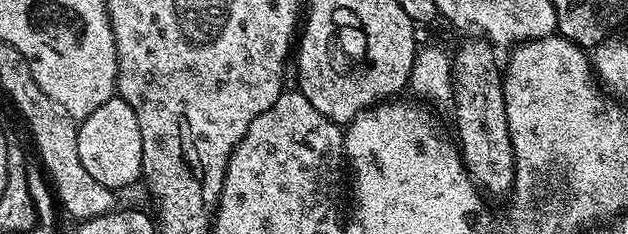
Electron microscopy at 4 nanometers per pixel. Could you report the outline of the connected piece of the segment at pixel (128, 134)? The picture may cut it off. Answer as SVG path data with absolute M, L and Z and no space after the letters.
M120 97L107 100L95 113L91 113L87 118L80 120L77 129L77 152L79 161L99 185L107 185L114 189L129 187L133 182L141 179L141 162L143 161L143 137L139 133L139 117L135 117L135 109L127 105Z

